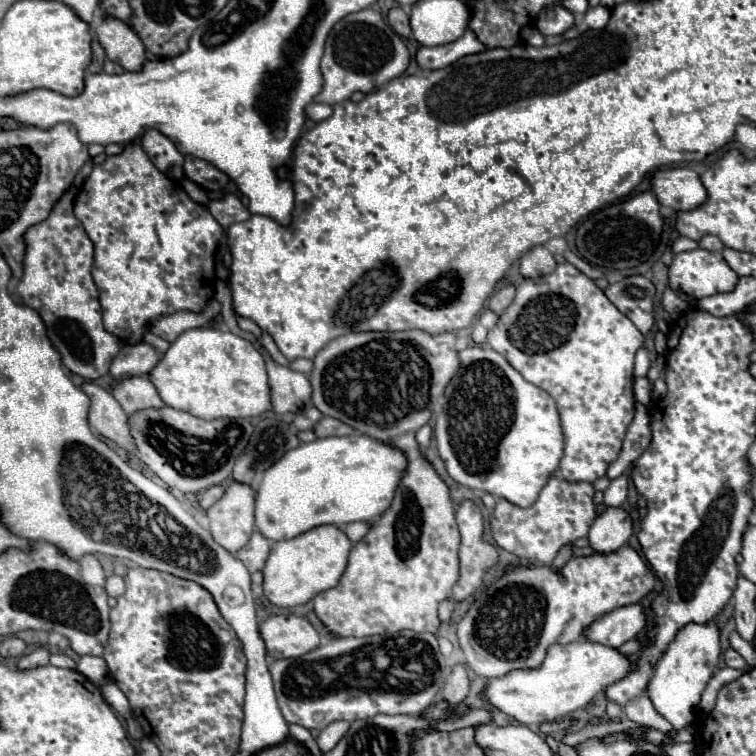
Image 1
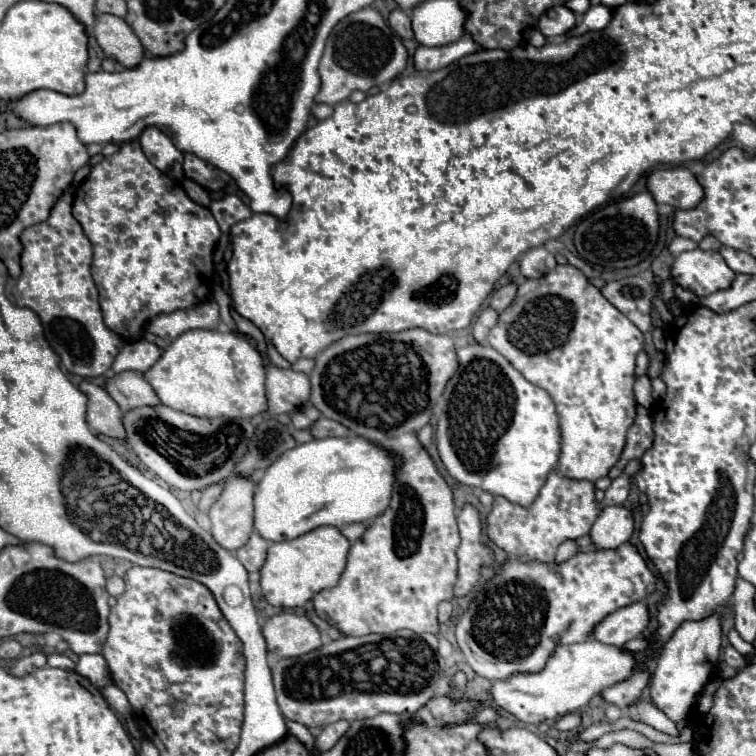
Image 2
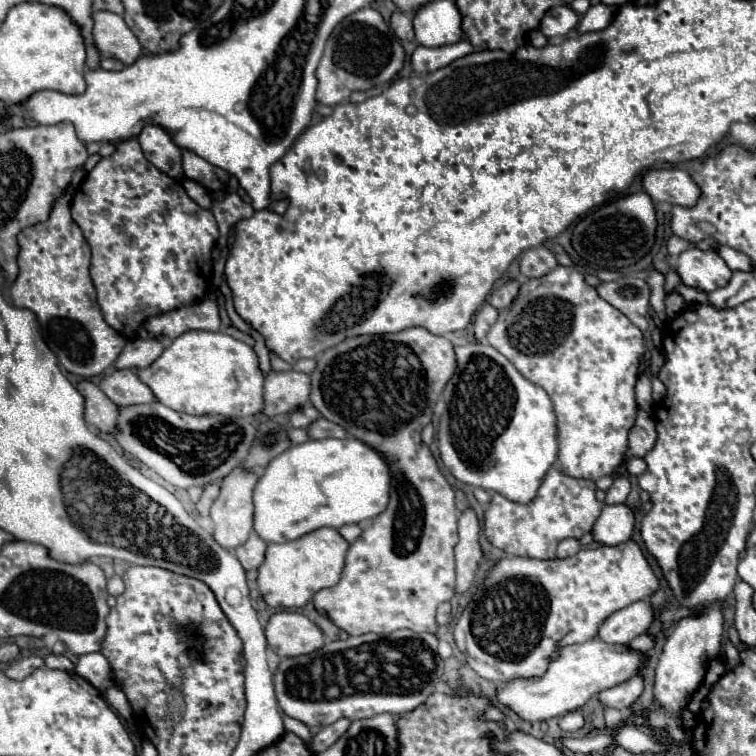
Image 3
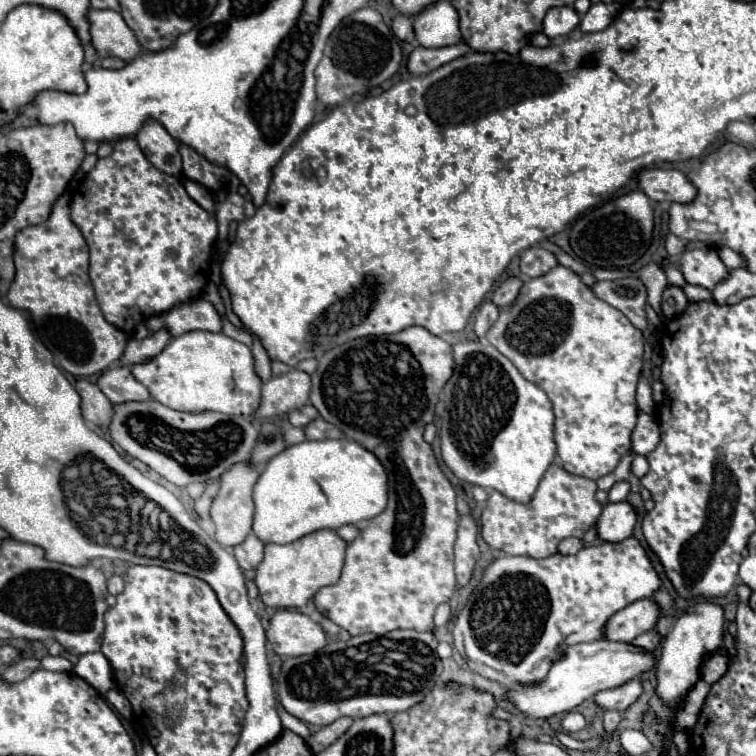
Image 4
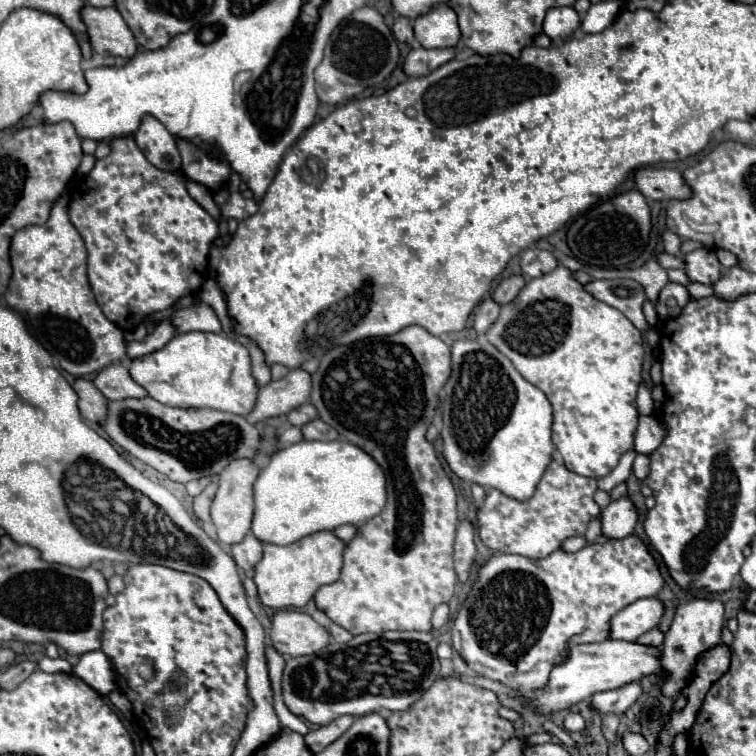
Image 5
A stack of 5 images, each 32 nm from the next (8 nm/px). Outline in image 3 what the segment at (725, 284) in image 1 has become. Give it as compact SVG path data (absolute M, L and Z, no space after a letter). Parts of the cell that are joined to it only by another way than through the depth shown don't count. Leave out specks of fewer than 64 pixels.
M692 248L682 252L678 258L676 270L684 280L684 284L696 286L706 292L712 292L718 286L724 286L732 276L732 270L712 248L710 250Z

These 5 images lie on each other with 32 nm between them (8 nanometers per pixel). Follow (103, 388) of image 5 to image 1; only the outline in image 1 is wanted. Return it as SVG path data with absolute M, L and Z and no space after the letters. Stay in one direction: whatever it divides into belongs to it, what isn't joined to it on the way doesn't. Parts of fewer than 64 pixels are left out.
M126 374L116 380L110 394L116 398L116 402L122 406L122 410L126 414L134 414L136 410L150 408L150 406L152 408L164 406L156 388L152 386L152 382L146 376Z

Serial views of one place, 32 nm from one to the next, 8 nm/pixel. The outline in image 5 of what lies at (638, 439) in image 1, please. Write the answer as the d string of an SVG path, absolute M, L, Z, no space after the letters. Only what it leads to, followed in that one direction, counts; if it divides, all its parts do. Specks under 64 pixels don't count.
M640 416L638 430L634 436L634 450L638 454L652 454L666 436L666 428L652 416Z

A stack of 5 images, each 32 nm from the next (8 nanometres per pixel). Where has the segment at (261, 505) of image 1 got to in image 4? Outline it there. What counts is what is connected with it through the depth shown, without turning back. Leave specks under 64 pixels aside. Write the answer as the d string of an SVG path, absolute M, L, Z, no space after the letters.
M342 438L342 440L306 440L294 446L284 448L280 456L274 456L264 472L260 474L256 486L254 486L254 524L252 530L262 542L274 542L274 544L290 544L306 534L312 534L316 530L336 530L344 524L358 524L362 520L370 520L378 516L386 508L388 500L388 476L384 466L376 460L376 456L368 450L364 450L354 440Z

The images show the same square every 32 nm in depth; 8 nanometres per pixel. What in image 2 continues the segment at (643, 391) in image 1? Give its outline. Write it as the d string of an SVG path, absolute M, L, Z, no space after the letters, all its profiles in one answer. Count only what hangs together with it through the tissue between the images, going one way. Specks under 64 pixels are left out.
M640 376L636 380L634 394L636 394L636 402L640 406L644 406L646 410L650 410L650 406L652 406L652 386L650 386L650 378L648 376Z

